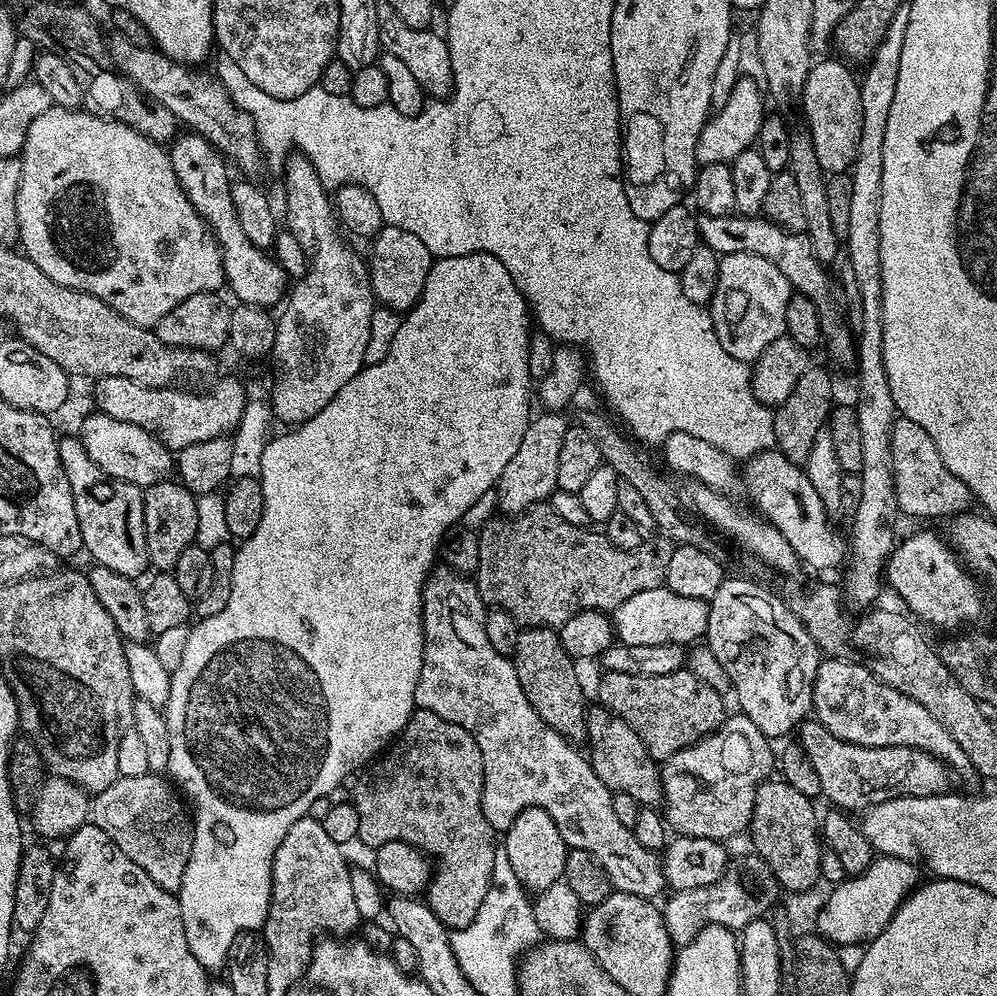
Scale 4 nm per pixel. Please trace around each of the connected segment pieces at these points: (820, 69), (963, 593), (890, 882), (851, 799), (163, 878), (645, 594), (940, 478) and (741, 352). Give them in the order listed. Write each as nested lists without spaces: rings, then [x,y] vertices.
[[[839,59],[815,61],[808,71],[800,95],[800,103],[808,127],[806,132],[814,144],[818,164],[826,174],[848,172],[857,158],[862,138],[862,100],[859,79],[853,69]]]
[[[916,532],[913,534],[913,536],[908,536],[899,541],[893,547],[892,554],[888,558],[888,562],[886,565],[886,584],[888,587],[888,584],[890,587],[893,588],[894,591],[897,592],[898,595],[900,595],[900,600],[902,603],[905,604],[907,611],[911,613],[913,617],[919,618],[918,616],[921,616],[922,619],[925,620],[928,624],[933,624],[936,628],[956,628],[952,630],[960,630],[963,629],[965,626],[963,624],[968,624],[972,620],[972,616],[976,616],[980,612],[980,592],[978,589],[976,589],[976,584],[978,585],[977,577],[973,576],[971,572],[968,571],[967,568],[964,567],[963,564],[960,563],[960,557],[956,555],[955,552],[952,551],[951,548],[948,547],[947,539],[943,535],[935,536],[932,532]]]
[[[877,855],[864,872],[849,876],[831,889],[828,901],[821,906],[820,913],[816,916],[815,931],[833,946],[846,943],[867,945],[869,940],[882,934],[890,918],[894,918],[896,911],[917,887],[916,868],[913,861]]]
[[[808,718],[799,725],[798,742],[810,758],[810,764],[814,766],[814,774],[818,774],[818,782],[823,799],[828,799],[829,805],[840,810],[847,810],[856,814],[861,810],[872,808],[878,803],[886,802],[903,796],[928,796],[947,793],[953,786],[953,773],[947,764],[929,752],[923,752],[920,748],[907,748],[906,746],[886,746],[885,748],[871,748],[870,746],[858,746],[854,742],[846,742],[842,738],[834,738],[826,726],[822,726],[819,720]]]
[[[135,730],[122,734],[122,742],[118,742],[118,770],[120,777],[93,797],[91,821],[150,875],[156,885],[177,893],[193,850],[195,821],[191,811],[169,779],[159,773],[149,773],[146,745]]]
[[[667,586],[642,590],[634,598],[626,598],[611,613],[615,639],[626,646],[695,645],[708,630],[708,605],[706,600],[682,598],[682,594],[674,594]]]
[[[897,418],[890,434],[890,450],[892,451],[892,473],[894,474],[894,490],[896,506],[901,513],[908,516],[921,516],[924,520],[932,520],[935,516],[947,518],[967,512],[973,507],[974,497],[971,490],[942,462],[938,450],[934,446],[934,438],[918,426],[918,422],[910,422]]]
[[[745,252],[720,256],[718,286],[712,295],[710,311],[722,350],[730,358],[755,362],[770,342],[785,335],[786,302],[790,302],[793,294],[792,284],[774,262]]]

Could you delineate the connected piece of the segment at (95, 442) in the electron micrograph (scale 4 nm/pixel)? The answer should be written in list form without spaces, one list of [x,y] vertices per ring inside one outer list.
[[[99,410],[93,412],[93,416],[85,418],[84,425],[78,429],[78,435],[86,446],[86,454],[90,454],[90,458],[94,458],[94,462],[98,462],[98,466],[102,466],[106,474],[127,484],[137,484],[142,490],[173,475],[173,453],[161,440],[142,430],[142,426],[110,418]]]

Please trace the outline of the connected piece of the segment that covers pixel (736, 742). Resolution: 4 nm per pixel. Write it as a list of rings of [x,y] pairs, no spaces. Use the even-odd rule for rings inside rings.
[[[743,714],[735,715],[729,715],[712,735],[703,736],[701,740],[678,750],[669,760],[663,761],[660,768],[660,785],[664,791],[662,815],[676,836],[728,842],[731,836],[749,831],[758,786],[774,772],[774,748],[772,752],[773,741],[764,736],[762,730],[750,722],[750,718]]]

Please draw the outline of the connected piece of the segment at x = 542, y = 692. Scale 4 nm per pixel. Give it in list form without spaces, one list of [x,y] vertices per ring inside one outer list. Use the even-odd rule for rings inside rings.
[[[547,626],[524,628],[518,638],[514,663],[518,682],[522,682],[522,690],[526,690],[530,706],[538,710],[542,722],[558,730],[558,734],[562,734],[567,740],[583,741],[588,735],[584,725],[586,719],[584,688],[580,685],[579,674],[576,673],[577,665],[560,644],[559,631]]]

